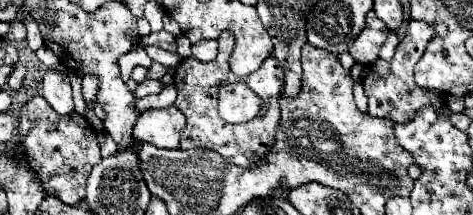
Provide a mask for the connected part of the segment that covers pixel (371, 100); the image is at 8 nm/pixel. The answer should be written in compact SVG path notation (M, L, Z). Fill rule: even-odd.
M410 20L406 24L406 36L400 40L396 54L390 62L382 62L378 60L376 64L372 64L368 68L368 76L364 78L362 86L364 92L368 96L368 114L376 116L376 118L386 118L392 122L410 122L414 118L414 114L424 108L424 106L434 106L438 110L438 114L450 116L450 110L446 106L446 102L436 96L434 92L426 92L424 88L416 86L414 82L414 74L412 74L412 66L422 58L424 50L426 50L426 42L432 40L432 36L436 36L438 32L444 32L444 24L442 22L424 22L424 20Z

